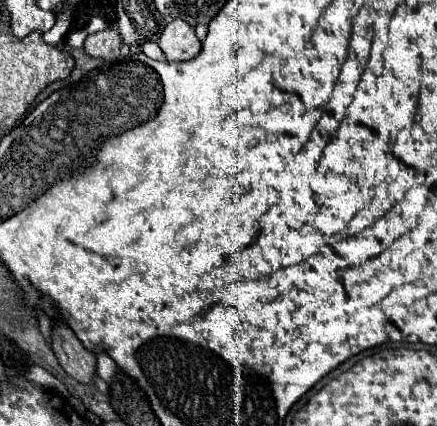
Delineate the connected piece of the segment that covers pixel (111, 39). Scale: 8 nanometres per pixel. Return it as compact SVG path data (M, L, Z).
M105 28L101 32L95 32L95 34L89 34L85 38L85 52L89 56L95 56L95 58L101 58L101 60L117 60L119 58L119 52L121 52L121 36L117 34L115 28Z

